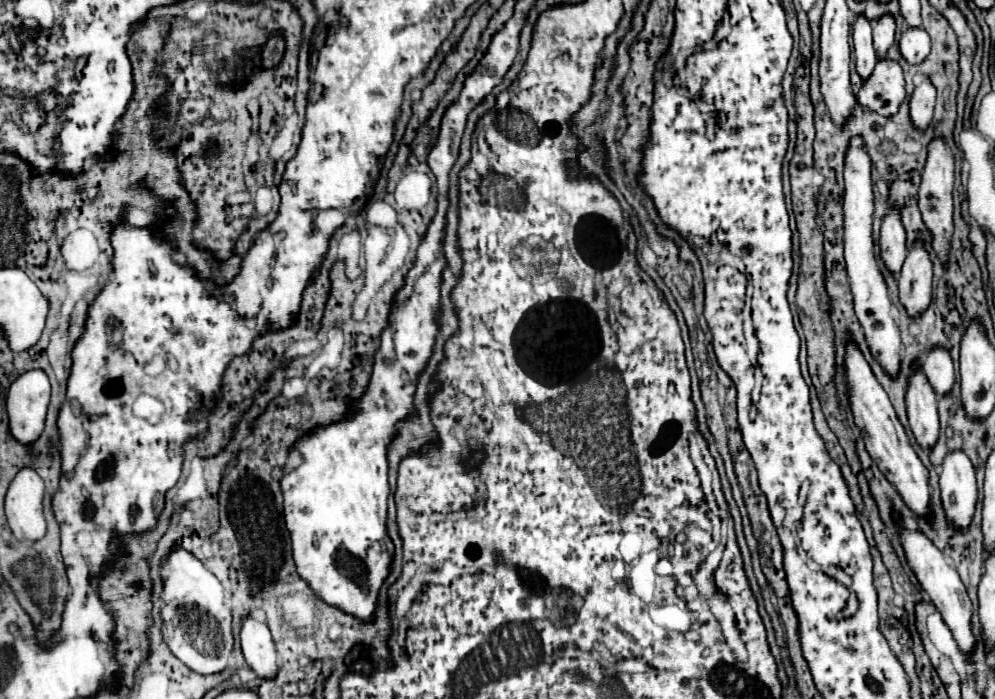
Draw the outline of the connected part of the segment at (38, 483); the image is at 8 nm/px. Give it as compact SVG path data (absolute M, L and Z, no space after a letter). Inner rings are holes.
M21 468L5 496L9 528L17 540L39 540L45 536L43 518L43 480L35 468Z

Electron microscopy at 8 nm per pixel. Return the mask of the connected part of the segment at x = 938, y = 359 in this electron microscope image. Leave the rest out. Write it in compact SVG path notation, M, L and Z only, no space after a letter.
M933 346L927 354L927 358L923 360L923 372L939 396L947 394L955 380L953 378L955 368L953 368L953 360L949 356L949 350L941 348L941 346Z

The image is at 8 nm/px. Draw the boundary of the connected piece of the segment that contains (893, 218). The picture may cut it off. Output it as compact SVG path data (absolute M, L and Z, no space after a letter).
M891 206L889 214L881 224L881 258L891 272L899 272L907 254L905 246L905 228L901 224L901 212L897 206Z

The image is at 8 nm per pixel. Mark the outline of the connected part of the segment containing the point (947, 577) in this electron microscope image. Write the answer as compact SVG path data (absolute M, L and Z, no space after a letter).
M903 528L901 530L901 542L903 542L903 548L905 548L905 554L907 554L907 562L909 566L913 568L917 580L921 582L923 590L927 592L927 596L931 598L933 606L939 610L939 614L943 616L945 624L949 626L959 650L965 654L965 656L971 656L977 648L977 638L973 634L973 628L971 628L971 614L973 614L973 604L967 596L967 590L957 574L957 570L953 566L949 566L945 562L945 556L931 544L931 540L927 540L919 530L907 530Z

